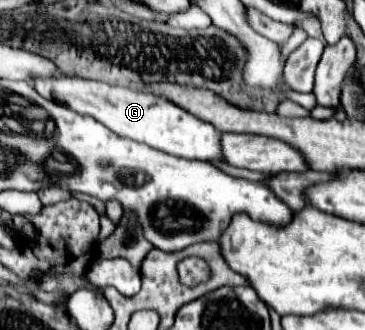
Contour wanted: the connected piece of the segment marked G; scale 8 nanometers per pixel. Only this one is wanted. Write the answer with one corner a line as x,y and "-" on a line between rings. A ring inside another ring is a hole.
62,75
62,79
38,79
38,83
34,83
34,89
46,99
58,99
60,103
74,109
76,113
94,117
96,121
100,121
120,137
146,143
158,151
184,157
184,159
224,163
222,143
220,143
222,133
216,131
214,125
184,111
164,95
128,89
128,87
126,89
114,87
108,83
68,77
68,75

